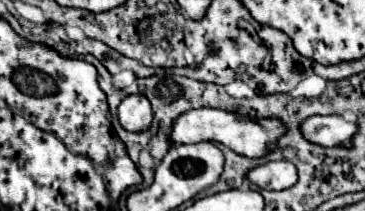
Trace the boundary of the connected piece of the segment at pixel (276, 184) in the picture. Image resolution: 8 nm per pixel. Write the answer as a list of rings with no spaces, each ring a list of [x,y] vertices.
[[[274,160],[274,162],[264,162],[248,170],[246,180],[264,190],[284,190],[284,188],[294,186],[294,182],[298,180],[298,174],[292,162]]]

